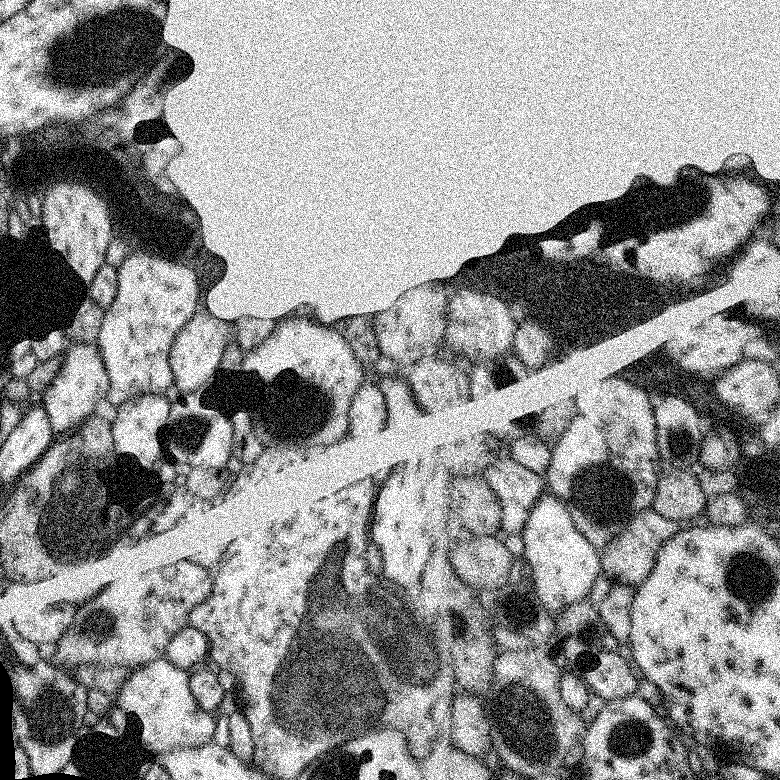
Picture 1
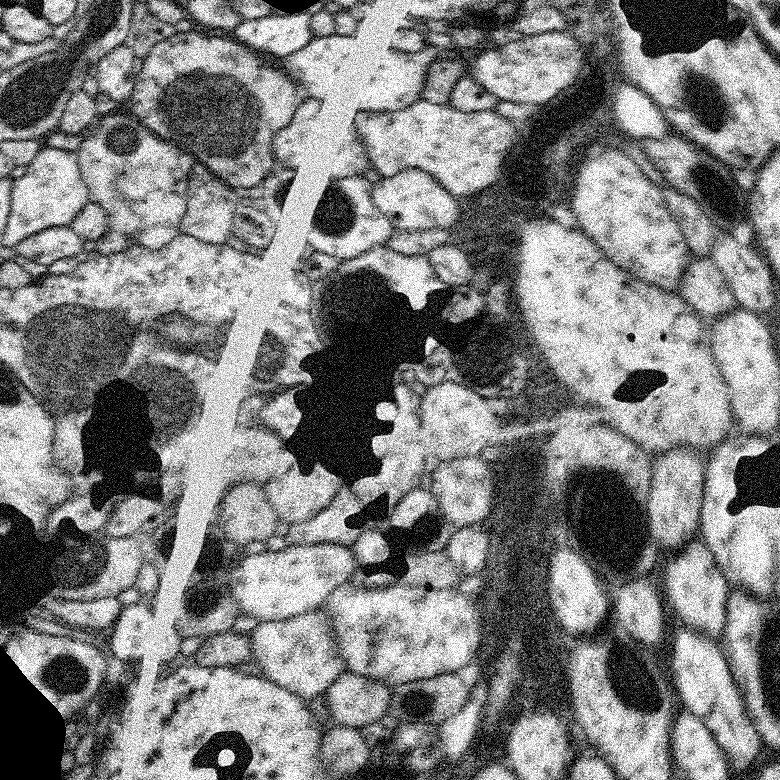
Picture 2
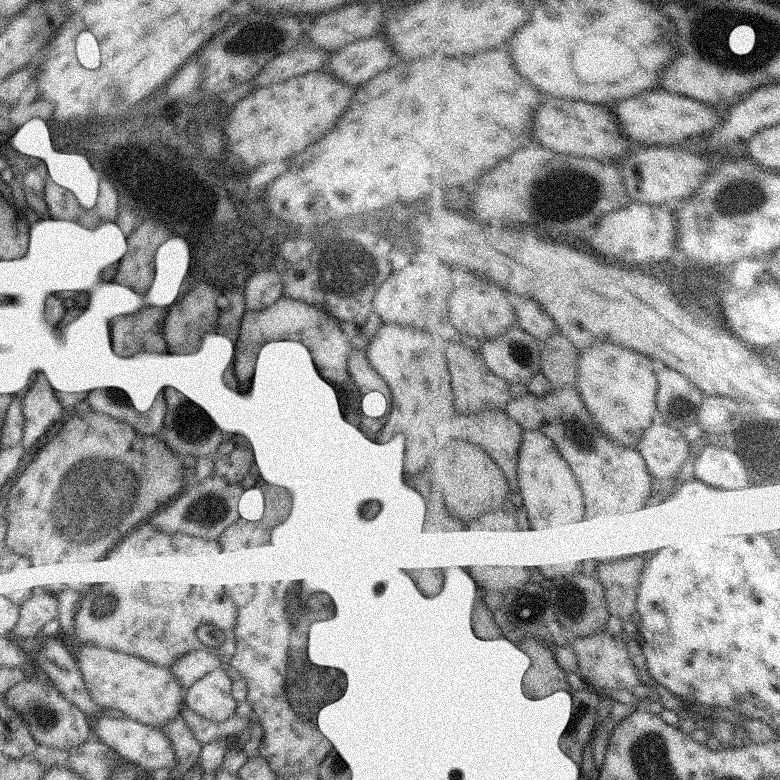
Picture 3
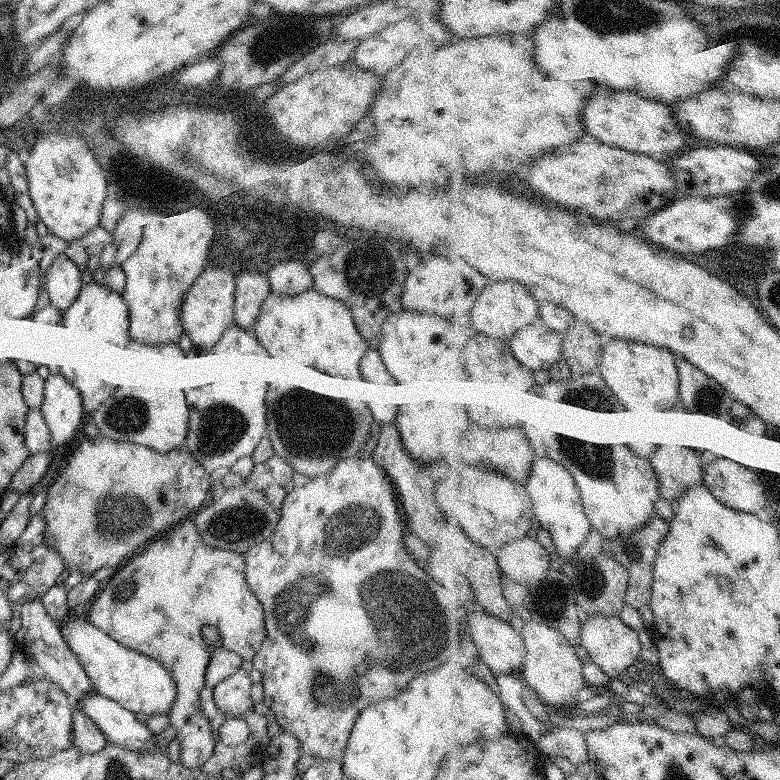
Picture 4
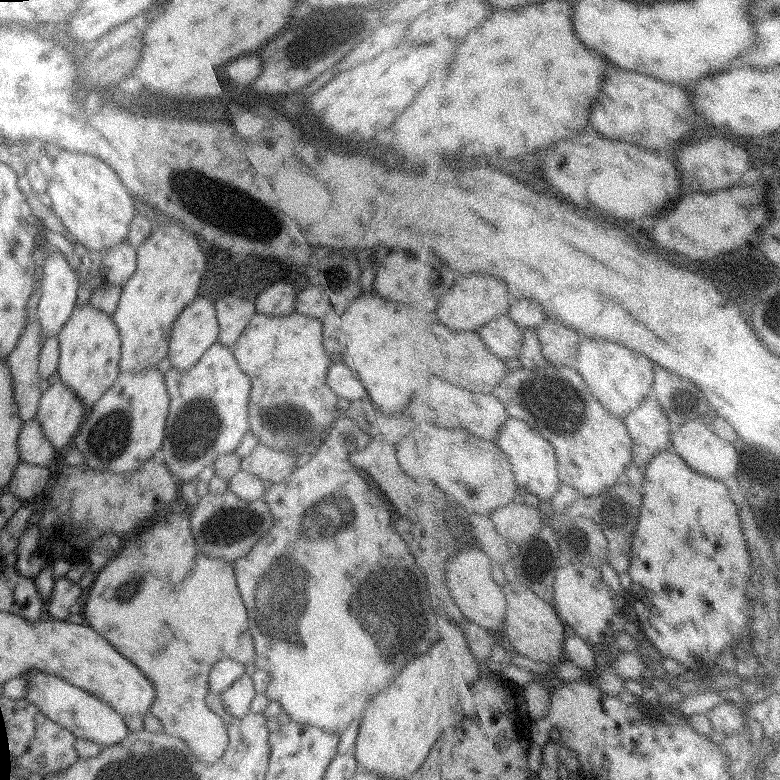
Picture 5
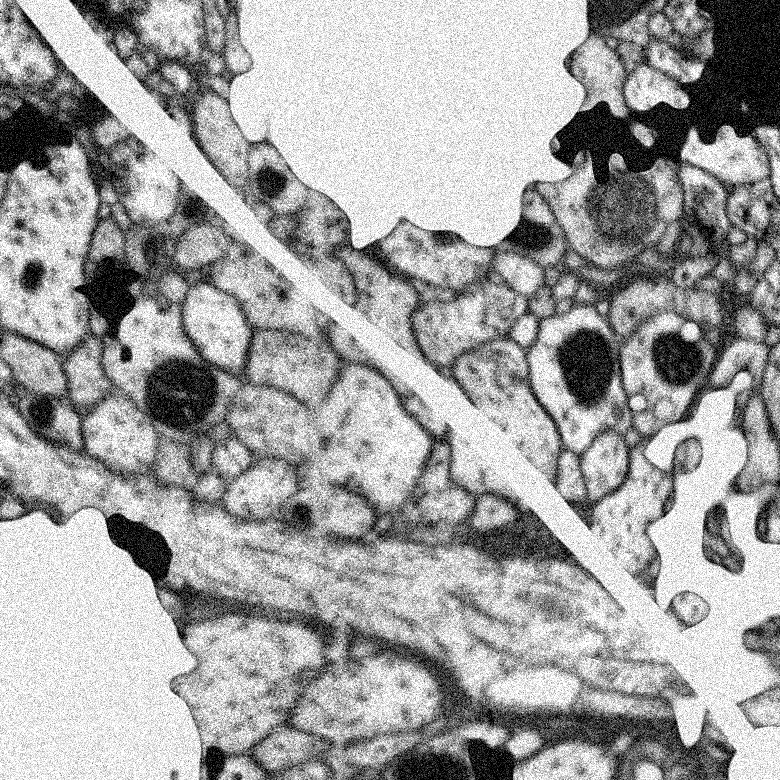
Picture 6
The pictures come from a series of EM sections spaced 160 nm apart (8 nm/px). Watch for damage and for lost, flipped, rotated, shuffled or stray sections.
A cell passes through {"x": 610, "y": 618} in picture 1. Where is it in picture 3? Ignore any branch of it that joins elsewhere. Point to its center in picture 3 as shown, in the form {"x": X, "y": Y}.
{"x": 623, "y": 578}

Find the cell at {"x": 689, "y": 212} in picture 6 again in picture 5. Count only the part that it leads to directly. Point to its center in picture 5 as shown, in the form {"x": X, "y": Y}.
{"x": 67, "y": 594}

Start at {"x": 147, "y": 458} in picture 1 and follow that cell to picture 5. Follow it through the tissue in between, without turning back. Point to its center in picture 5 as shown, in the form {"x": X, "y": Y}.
{"x": 128, "y": 425}

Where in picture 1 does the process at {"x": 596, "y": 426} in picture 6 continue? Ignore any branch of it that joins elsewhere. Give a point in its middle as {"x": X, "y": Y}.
{"x": 200, "y": 430}

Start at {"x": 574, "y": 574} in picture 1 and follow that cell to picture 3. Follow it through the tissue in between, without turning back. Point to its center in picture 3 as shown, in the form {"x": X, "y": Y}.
{"x": 558, "y": 505}

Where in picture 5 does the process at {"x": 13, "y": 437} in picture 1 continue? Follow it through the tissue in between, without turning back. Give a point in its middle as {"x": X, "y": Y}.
{"x": 62, "y": 418}

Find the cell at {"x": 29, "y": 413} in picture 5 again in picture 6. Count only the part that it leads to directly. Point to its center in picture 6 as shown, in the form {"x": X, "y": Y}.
{"x": 758, "y": 471}

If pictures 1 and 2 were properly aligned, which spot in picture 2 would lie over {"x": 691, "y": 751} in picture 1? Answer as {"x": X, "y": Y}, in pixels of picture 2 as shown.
{"x": 72, "y": 723}

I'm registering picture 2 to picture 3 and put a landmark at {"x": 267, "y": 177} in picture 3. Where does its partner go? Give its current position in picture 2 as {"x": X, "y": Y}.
{"x": 583, "y": 250}

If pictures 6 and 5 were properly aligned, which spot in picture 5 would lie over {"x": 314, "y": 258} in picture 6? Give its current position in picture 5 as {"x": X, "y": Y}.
{"x": 432, "y": 479}

